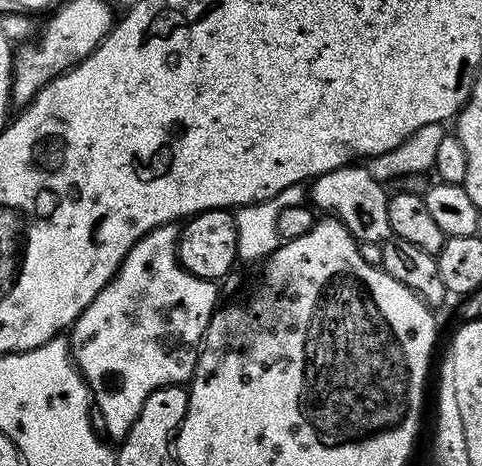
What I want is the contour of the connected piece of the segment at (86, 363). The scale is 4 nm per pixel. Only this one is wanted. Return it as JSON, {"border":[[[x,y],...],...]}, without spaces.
{"border":[[[176,223],[164,224],[148,232],[123,258],[117,272],[95,294],[95,298],[79,314],[79,318],[67,336],[73,363],[85,378],[89,387],[95,412],[101,415],[105,428],[117,442],[124,440],[131,426],[139,418],[143,402],[160,388],[172,384],[188,385],[197,369],[197,356],[201,352],[201,339],[205,337],[207,326],[213,313],[219,307],[218,285],[212,280],[204,280],[191,274],[177,257],[179,228]]]}

